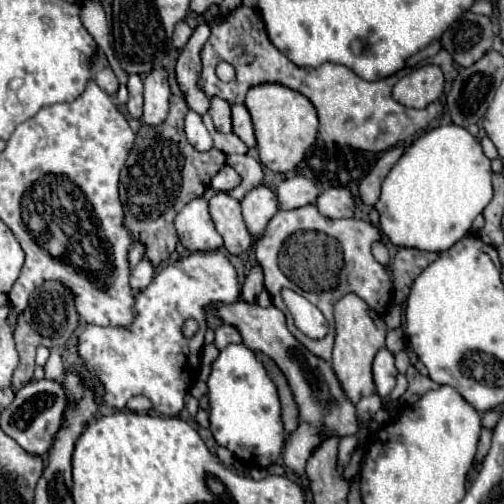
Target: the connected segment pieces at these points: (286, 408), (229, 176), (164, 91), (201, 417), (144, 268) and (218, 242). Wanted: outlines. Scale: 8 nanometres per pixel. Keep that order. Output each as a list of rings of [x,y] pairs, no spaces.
[[[257,352],[257,360],[265,366],[269,378],[273,380],[277,392],[279,392],[279,400],[281,400],[281,418],[283,418],[283,426],[285,426],[285,432],[291,434],[297,426],[299,426],[299,410],[297,410],[297,404],[295,404],[295,398],[293,398],[293,392],[289,390],[289,384],[285,380],[285,376],[281,374],[281,370],[277,368],[277,364],[267,358],[265,354]]]
[[[225,166],[225,168],[211,180],[211,188],[221,190],[221,192],[233,190],[233,188],[239,186],[239,184],[241,184],[241,176],[239,176],[231,166]]]
[[[153,68],[151,74],[143,78],[145,84],[145,110],[143,124],[161,124],[169,114],[169,80],[165,68]]]
[[[203,396],[203,398],[199,400],[197,422],[199,422],[199,426],[203,426],[203,428],[209,428],[209,400],[207,400],[207,396]]]
[[[141,258],[141,262],[131,272],[131,288],[135,292],[147,288],[151,284],[151,280],[153,280],[153,274],[155,274],[153,264],[147,258]]]
[[[203,198],[191,200],[175,218],[181,244],[189,252],[207,252],[223,246],[223,238],[213,226],[209,204]]]

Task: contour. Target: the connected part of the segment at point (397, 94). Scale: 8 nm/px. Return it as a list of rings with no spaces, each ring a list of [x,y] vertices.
[[[429,64],[403,76],[393,88],[393,98],[403,106],[427,108],[443,94],[443,88],[445,88],[445,80],[441,68]]]

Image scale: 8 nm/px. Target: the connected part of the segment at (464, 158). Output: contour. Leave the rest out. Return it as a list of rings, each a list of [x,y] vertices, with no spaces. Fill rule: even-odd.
[[[447,124],[433,128],[431,132],[417,138],[407,152],[399,158],[399,162],[391,168],[387,178],[383,180],[381,198],[375,204],[381,220],[381,232],[401,248],[419,248],[427,252],[445,252],[455,242],[465,238],[471,230],[471,224],[477,214],[491,202],[491,164],[483,154],[481,144],[475,136],[471,136],[465,128],[457,124]]]

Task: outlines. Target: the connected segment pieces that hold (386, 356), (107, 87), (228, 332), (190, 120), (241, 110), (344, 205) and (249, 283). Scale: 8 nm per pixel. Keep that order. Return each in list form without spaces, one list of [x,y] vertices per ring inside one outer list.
[[[381,348],[373,360],[373,380],[377,386],[377,394],[381,398],[391,394],[391,390],[395,388],[395,376],[397,376],[397,368],[393,354],[387,348]]]
[[[103,68],[95,74],[95,82],[97,86],[101,86],[101,90],[105,90],[109,96],[115,96],[117,90],[119,90],[119,80],[117,76],[113,74],[111,68]]]
[[[223,324],[215,330],[215,346],[219,350],[223,350],[227,344],[239,344],[241,342],[241,334],[235,326],[229,326],[229,324]]]
[[[189,110],[187,118],[185,118],[185,134],[187,134],[191,146],[197,148],[199,152],[205,152],[205,150],[213,148],[211,134],[207,132],[201,116],[197,112],[193,112],[193,110]]]
[[[233,104],[233,132],[249,146],[253,148],[257,142],[255,142],[255,136],[253,136],[253,124],[251,124],[251,116],[249,116],[249,110],[243,106],[243,104]]]
[[[329,188],[317,198],[317,208],[327,218],[353,218],[357,204],[347,188]]]
[[[255,266],[249,272],[249,276],[245,278],[245,284],[243,284],[243,290],[241,290],[241,300],[255,304],[261,290],[263,290],[263,272],[261,272],[259,266]]]

